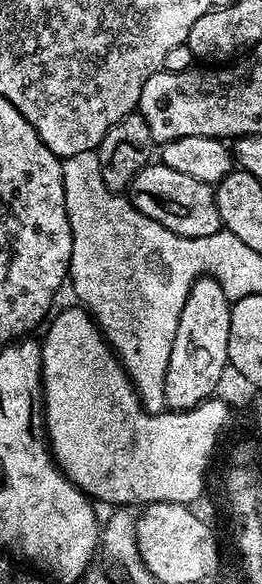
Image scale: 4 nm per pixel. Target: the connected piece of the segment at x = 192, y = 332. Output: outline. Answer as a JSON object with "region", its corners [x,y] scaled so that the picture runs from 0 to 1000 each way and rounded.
{"region":[[[760,474],[706,512],[706,526],[676,553],[676,574],[645,601],[630,649],[634,699],[653,704],[721,704],[733,695],[809,678],[870,630],[874,553],[885,510],[859,505],[844,485],[813,474]]]}

